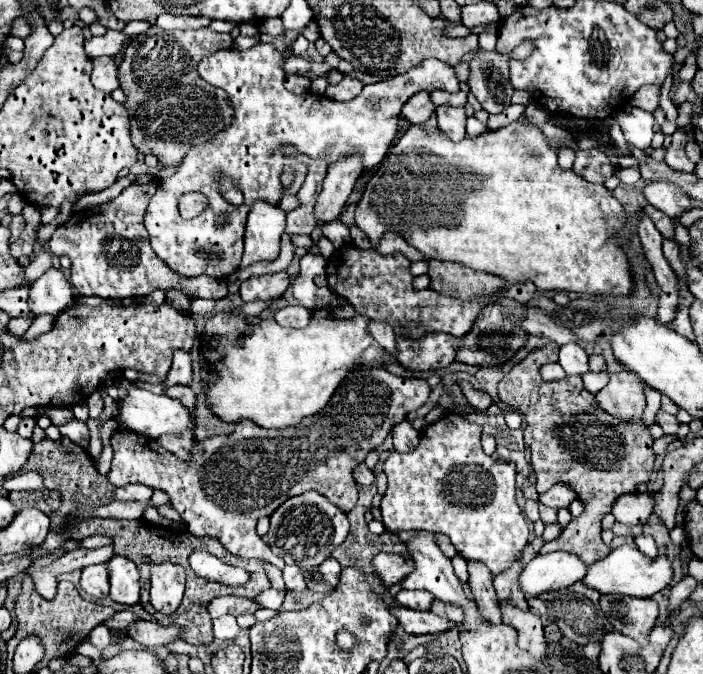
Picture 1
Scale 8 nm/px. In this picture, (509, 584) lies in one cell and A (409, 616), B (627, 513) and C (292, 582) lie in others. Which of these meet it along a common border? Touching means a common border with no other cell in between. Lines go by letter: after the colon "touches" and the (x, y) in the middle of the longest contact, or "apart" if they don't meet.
A: apart
B: apart
C: apart

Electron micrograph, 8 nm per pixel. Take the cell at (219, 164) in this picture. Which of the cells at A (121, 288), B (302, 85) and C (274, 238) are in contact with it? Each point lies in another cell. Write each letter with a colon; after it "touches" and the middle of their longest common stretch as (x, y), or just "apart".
A: touches (148, 237)
B: touches (291, 91)
C: touches (246, 223)

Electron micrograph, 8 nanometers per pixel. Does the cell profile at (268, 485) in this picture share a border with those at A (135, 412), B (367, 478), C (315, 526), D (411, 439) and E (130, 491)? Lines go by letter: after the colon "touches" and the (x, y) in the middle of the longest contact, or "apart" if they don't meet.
A: touches (140, 433)
B: touches (353, 472)
C: touches (315, 491)
D: touches (398, 423)
E: touches (137, 483)

